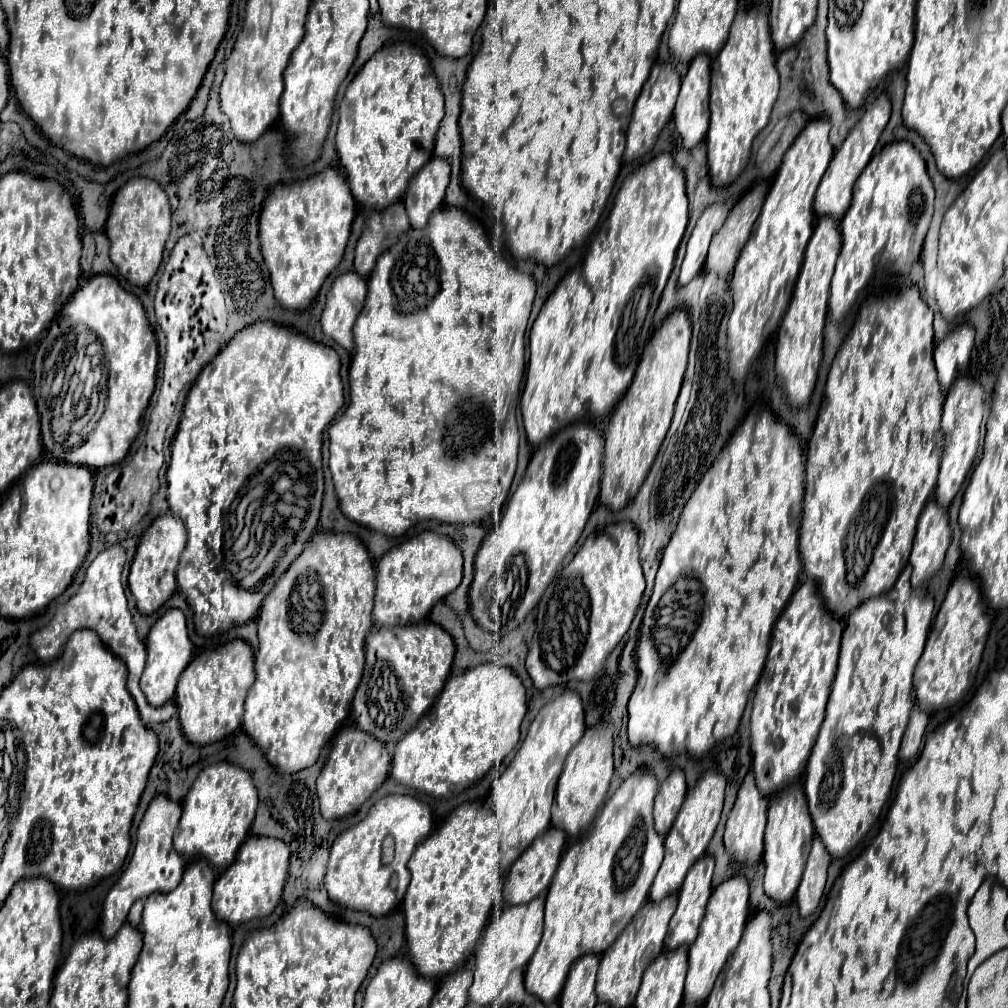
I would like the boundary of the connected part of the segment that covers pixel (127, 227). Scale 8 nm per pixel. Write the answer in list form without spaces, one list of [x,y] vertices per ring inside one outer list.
[[[146,177],[130,179],[114,195],[110,217],[106,223],[106,235],[112,243],[110,259],[128,283],[146,287],[152,281],[162,263],[168,233],[170,233],[170,203],[162,187]]]

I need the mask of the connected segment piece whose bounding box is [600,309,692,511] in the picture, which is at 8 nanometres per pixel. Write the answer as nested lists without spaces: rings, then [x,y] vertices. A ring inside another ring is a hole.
[[[684,309],[674,311],[652,335],[650,343],[644,347],[642,361],[638,365],[638,373],[626,397],[614,409],[608,429],[606,429],[606,447],[604,447],[604,473],[602,473],[602,491],[600,503],[610,511],[620,511],[626,503],[638,493],[644,483],[656,453],[668,433],[674,403],[680,393],[682,377],[688,363],[688,347],[690,347],[690,319]]]

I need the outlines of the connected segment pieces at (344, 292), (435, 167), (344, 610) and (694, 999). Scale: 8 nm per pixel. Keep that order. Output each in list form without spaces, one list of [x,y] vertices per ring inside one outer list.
[[[350,271],[334,281],[326,297],[326,307],[320,319],[322,331],[348,351],[354,349],[352,327],[364,307],[366,293],[366,279],[360,277],[356,271]]]
[[[430,159],[410,181],[404,205],[414,229],[424,229],[430,215],[442,207],[450,177],[450,165],[442,159]]]
[[[316,533],[308,543],[302,555],[290,565],[290,569],[278,579],[278,585],[270,591],[270,595],[264,599],[260,615],[258,615],[258,639],[260,647],[256,653],[256,683],[248,691],[246,703],[244,703],[244,731],[252,737],[252,741],[262,749],[264,757],[268,759],[270,765],[276,767],[278,773],[296,773],[302,771],[310,765],[314,765],[324,749],[324,745],[330,743],[334,733],[340,729],[342,721],[346,719],[350,707],[352,707],[352,697],[356,693],[356,687],[362,677],[364,669],[364,641],[368,631],[372,629],[372,603],[374,603],[374,563],[366,551],[366,547],[348,533]]]
[[[744,875],[730,877],[722,885],[718,885],[710,897],[710,905],[706,907],[706,917],[702,921],[702,929],[698,933],[698,939],[690,947],[688,955],[688,975],[686,975],[686,985],[684,985],[684,1001],[688,1005],[702,1005],[722,971],[724,963],[728,957],[734,953],[734,949],[740,943],[740,937],[744,933],[746,921],[750,915],[748,907],[748,881]]]

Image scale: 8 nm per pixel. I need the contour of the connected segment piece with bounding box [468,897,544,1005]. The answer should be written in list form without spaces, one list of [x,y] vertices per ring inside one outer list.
[[[536,897],[528,905],[516,905],[506,909],[500,917],[492,919],[488,925],[484,939],[476,949],[476,967],[474,967],[474,983],[468,989],[470,1001],[480,1005],[496,1003],[502,994],[502,987],[508,975],[514,969],[522,969],[528,965],[530,957],[534,955],[544,927],[544,897]]]

